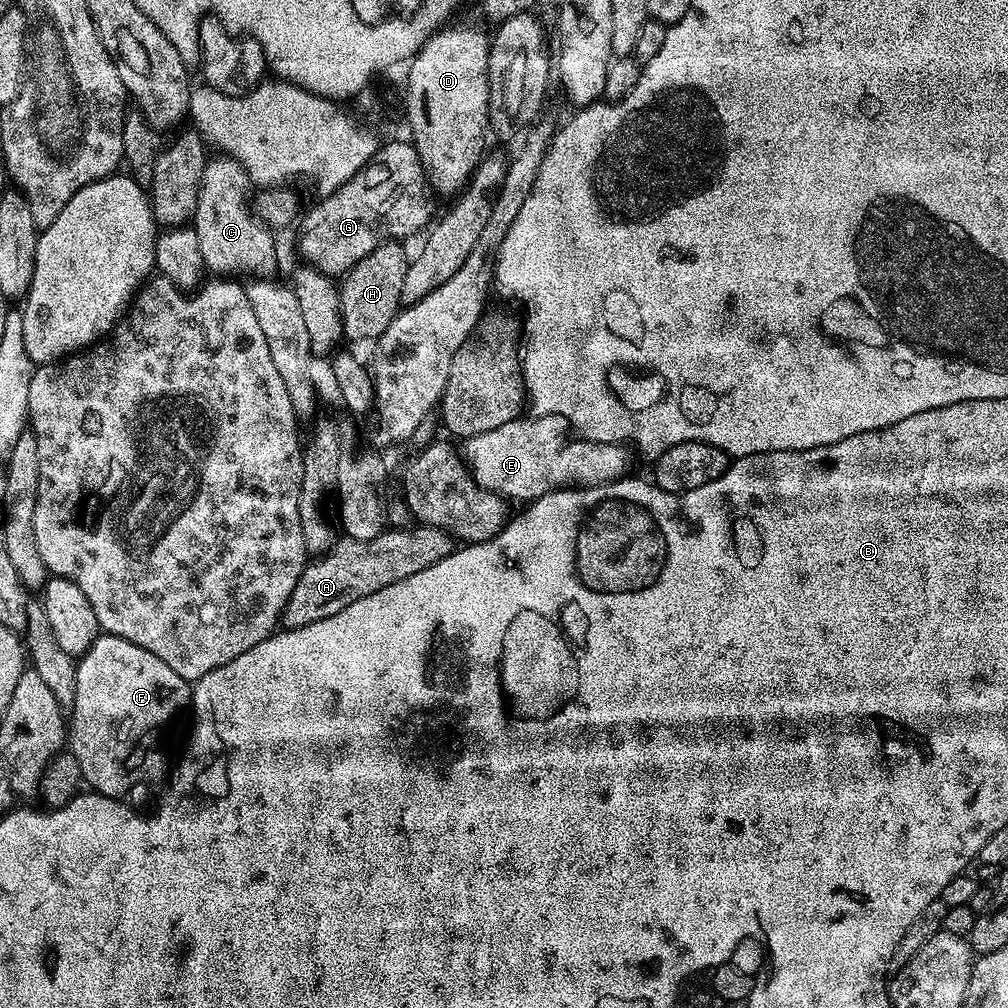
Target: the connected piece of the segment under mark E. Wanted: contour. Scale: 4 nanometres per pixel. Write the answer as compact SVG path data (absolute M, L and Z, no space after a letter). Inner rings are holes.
M533 415L532 420L524 419L511 420L506 426L498 426L498 430L486 430L486 434L470 436L463 441L466 468L472 479L487 492L512 502L531 502L558 488L607 484L625 475L628 456L621 445L599 444L587 438L576 438L573 444L564 444L564 417Z

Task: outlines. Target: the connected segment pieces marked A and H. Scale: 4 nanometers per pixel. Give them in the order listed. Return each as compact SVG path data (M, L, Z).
M420 524L416 528L396 526L378 534L378 538L369 540L337 539L327 552L317 555L313 562L305 563L298 582L284 606L282 624L285 629L301 628L310 622L318 622L322 618L330 618L338 614L338 610L346 610L350 602L358 602L358 598L366 598L366 594L374 594L402 578L410 578L410 574L418 574L418 570L426 570L434 562L446 558L454 550L453 537L443 528L435 528L429 524Z
M395 239L385 240L370 250L348 272L343 273L339 281L340 289L340 314L344 335L350 341L368 340L375 341L376 337L390 326L392 319L402 307L402 282L408 269L409 257L404 256L403 243Z

